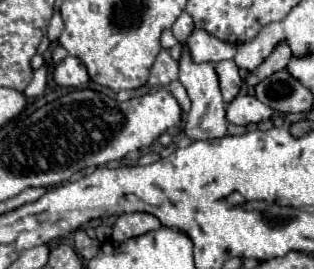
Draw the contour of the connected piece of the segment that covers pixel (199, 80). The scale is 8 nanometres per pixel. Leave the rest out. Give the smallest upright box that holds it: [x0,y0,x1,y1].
[179,43,227,139]

